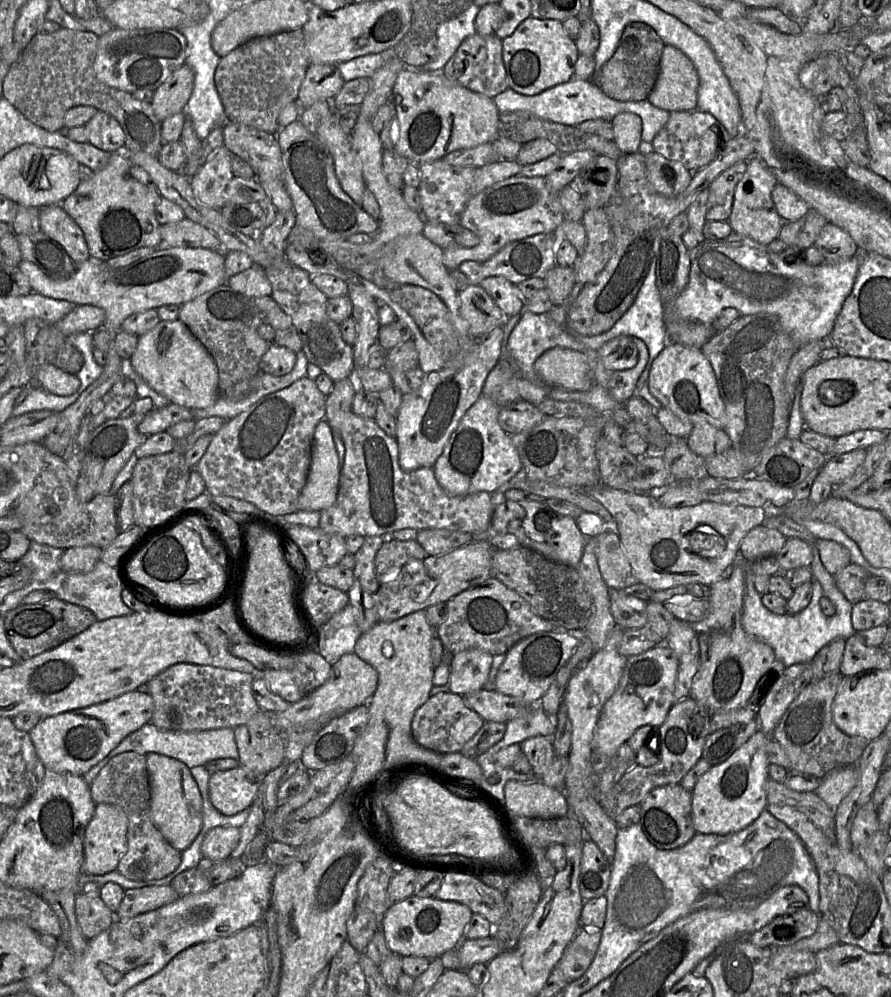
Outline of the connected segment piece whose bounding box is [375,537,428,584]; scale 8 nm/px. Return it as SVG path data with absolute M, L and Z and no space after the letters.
M386 537L375 556L375 570L380 584L390 581L390 576L411 561L428 557L417 540L399 541Z

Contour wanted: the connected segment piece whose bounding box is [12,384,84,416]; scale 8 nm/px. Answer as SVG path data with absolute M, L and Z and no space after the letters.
M33 385L26 399L13 408L13 416L21 416L34 411L62 412L75 403L84 391L77 391L70 396L54 395L39 385Z

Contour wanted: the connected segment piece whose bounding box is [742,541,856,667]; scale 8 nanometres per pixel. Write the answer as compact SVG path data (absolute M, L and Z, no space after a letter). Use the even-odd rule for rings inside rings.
M809 542L812 545L813 561L810 566L810 570L813 574L814 580L812 586L812 599L809 605L802 611L796 614L785 613L777 615L770 612L761 601L761 595L755 590L753 578L746 578L746 588L743 597L743 611L742 611L742 626L747 634L767 642L775 651L776 659L782 661L786 667L797 663L812 662L817 653L822 647L837 638L848 639L856 633L852 625L852 610L854 604L852 604L846 596L838 589L834 576L830 574L823 565L819 550L816 546L816 542ZM822 597L828 598L836 608L836 613L833 616L826 616L820 605Z

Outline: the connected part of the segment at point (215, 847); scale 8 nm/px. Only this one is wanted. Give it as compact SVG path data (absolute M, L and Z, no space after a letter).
M232 826L215 827L205 836L201 844L204 859L221 861L231 856L240 840L240 829Z

